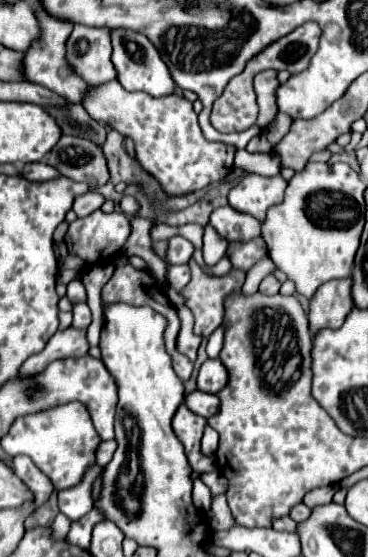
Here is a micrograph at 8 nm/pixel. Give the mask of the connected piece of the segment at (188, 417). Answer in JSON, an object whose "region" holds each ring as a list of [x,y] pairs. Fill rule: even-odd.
{"region":[[[184,405],[178,407],[178,411],[172,419],[174,433],[184,445],[190,467],[198,473],[218,470],[216,458],[214,460],[213,456],[204,456],[201,452],[202,433],[204,433],[206,425],[208,425],[208,421],[204,417],[198,417],[196,413],[188,411],[188,407],[184,407]]]}

